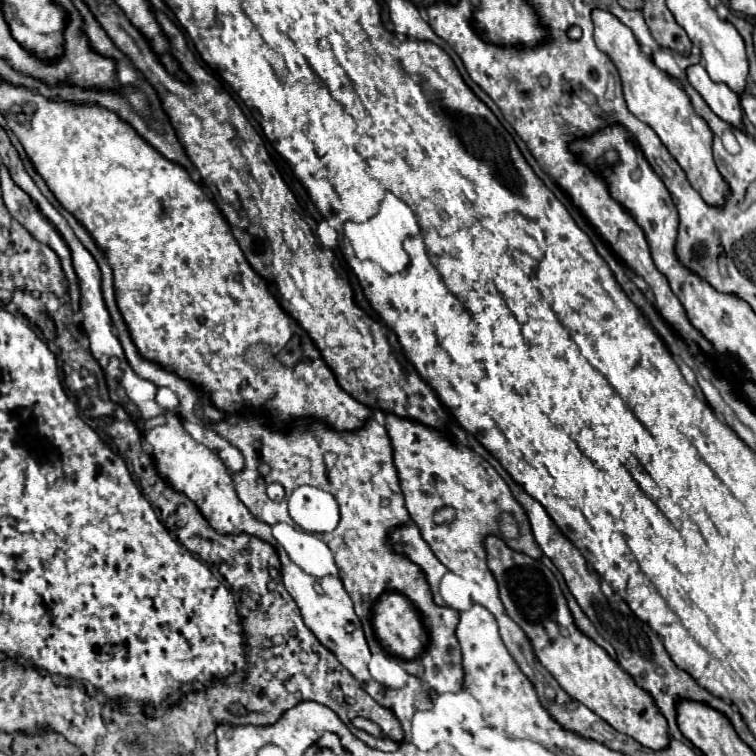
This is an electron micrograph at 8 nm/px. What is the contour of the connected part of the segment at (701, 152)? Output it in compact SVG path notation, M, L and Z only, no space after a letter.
M593 11L593 23L595 23L595 43L597 47L611 57L615 67L619 69L621 81L623 81L623 93L629 111L647 123L661 139L661 143L669 149L669 153L675 157L675 161L681 165L681 169L687 173L687 179L695 191L709 203L709 205L723 205L723 199L727 197L727 185L723 183L711 155L711 141L713 135L707 127L707 123L693 111L691 101L687 93L681 89L681 85L675 83L673 77L669 77L665 71L655 67L655 63L641 51L637 45L633 33L629 27L625 27L615 15L609 11Z

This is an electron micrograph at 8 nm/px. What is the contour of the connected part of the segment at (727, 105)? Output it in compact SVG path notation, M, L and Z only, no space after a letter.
M701 65L689 67L687 79L719 119L723 119L725 123L733 125L739 131L747 131L743 125L743 111L739 105L739 97L727 85L713 83Z

